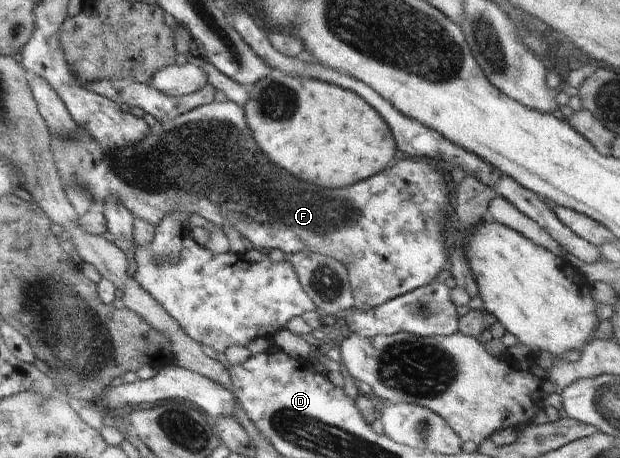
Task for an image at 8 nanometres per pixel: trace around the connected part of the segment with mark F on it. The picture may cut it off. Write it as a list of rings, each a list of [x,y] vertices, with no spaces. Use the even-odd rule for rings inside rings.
[[[213,100],[207,105],[196,107],[183,115],[177,115],[173,119],[163,119],[163,121],[156,121],[153,127],[149,128],[149,133],[145,135],[145,139],[141,139],[135,147],[121,147],[121,149],[103,147],[99,145],[82,125],[79,126],[79,137],[67,137],[67,139],[61,139],[59,135],[51,136],[51,143],[49,143],[49,153],[51,153],[51,159],[57,167],[57,177],[61,179],[62,185],[65,187],[71,187],[75,183],[75,179],[79,183],[83,183],[89,193],[93,195],[93,199],[98,201],[100,206],[107,201],[107,199],[117,199],[119,203],[123,203],[134,217],[141,217],[145,219],[147,223],[156,226],[161,223],[161,219],[169,213],[195,213],[201,215],[201,217],[211,221],[213,225],[217,227],[235,227],[237,231],[242,235],[244,240],[248,242],[248,246],[259,251],[268,253],[272,249],[280,249],[284,255],[291,255],[291,253],[297,253],[299,251],[311,251],[311,253],[321,253],[321,255],[329,255],[333,259],[337,259],[339,263],[347,269],[349,283],[351,285],[351,293],[354,299],[354,306],[361,308],[362,306],[368,306],[374,308],[378,305],[383,305],[395,297],[403,295],[408,291],[413,291],[418,287],[423,287],[428,283],[431,283],[439,272],[448,266],[447,262],[447,249],[445,249],[445,229],[450,224],[447,219],[447,210],[450,208],[449,203],[449,189],[443,181],[443,177],[439,175],[439,171],[425,163],[425,161],[417,161],[417,159],[401,159],[397,157],[394,162],[383,171],[355,183],[355,185],[349,185],[349,187],[343,187],[343,189],[321,189],[317,185],[311,185],[311,183],[305,183],[305,181],[299,181],[297,177],[293,177],[291,173],[287,173],[285,169],[281,169],[279,165],[275,165],[261,149],[259,145],[255,143],[253,139],[253,133],[251,128],[245,121],[245,113],[243,113],[243,106],[233,103],[232,101],[218,102]],[[245,141],[247,141],[247,185],[245,185]]]

